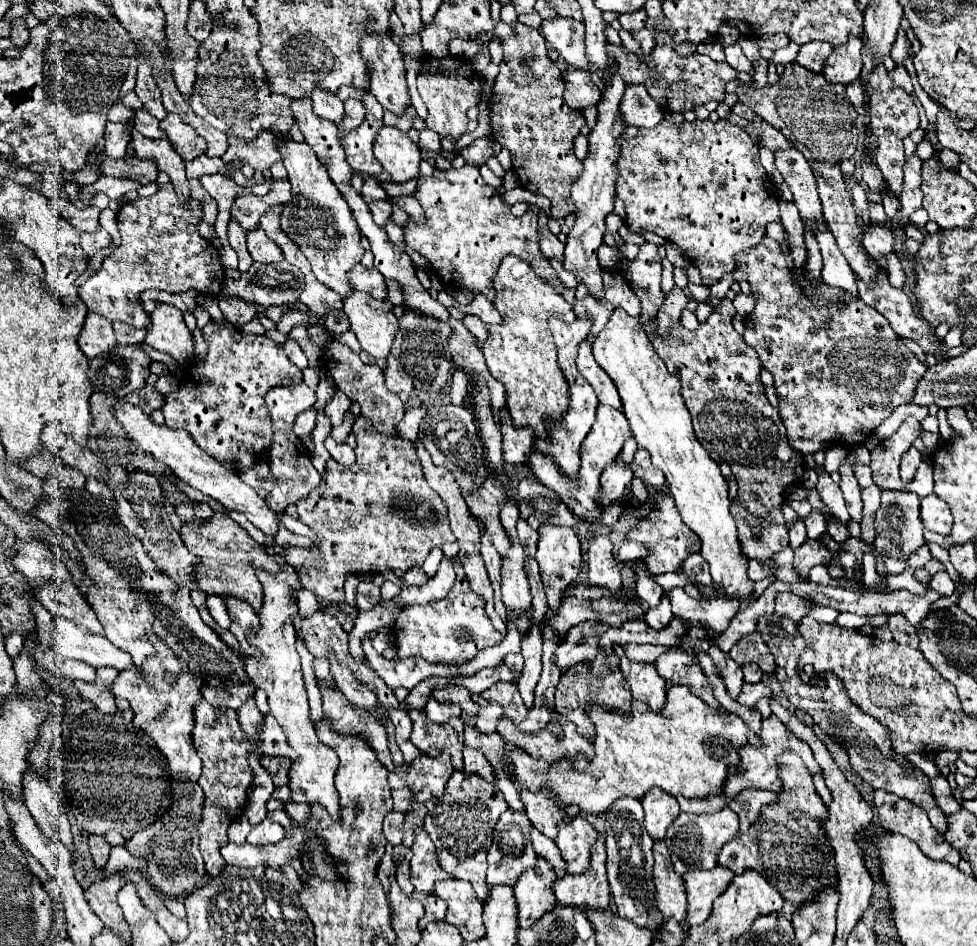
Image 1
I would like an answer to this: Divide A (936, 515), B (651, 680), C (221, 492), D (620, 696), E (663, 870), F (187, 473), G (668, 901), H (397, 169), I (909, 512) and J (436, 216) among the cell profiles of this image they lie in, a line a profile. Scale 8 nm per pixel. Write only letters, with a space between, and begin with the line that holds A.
A
B
C F
D
E G
H
I
J

